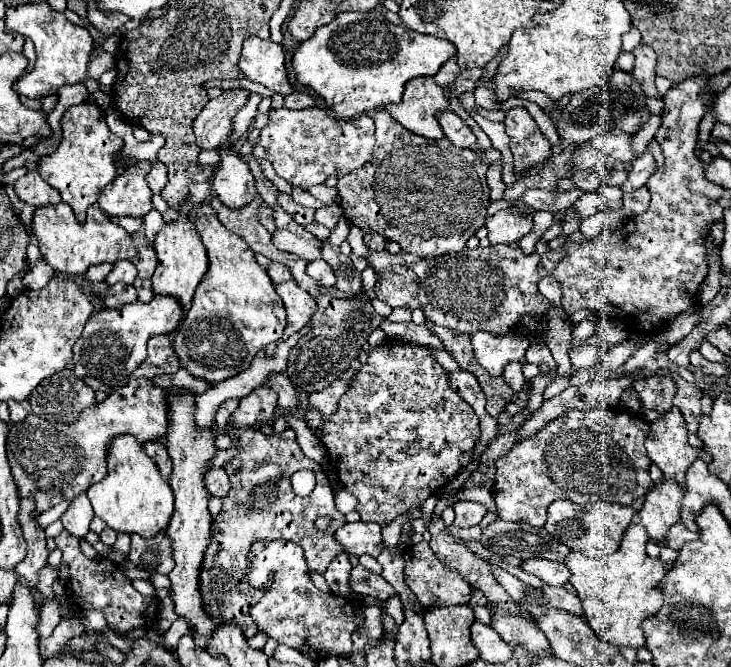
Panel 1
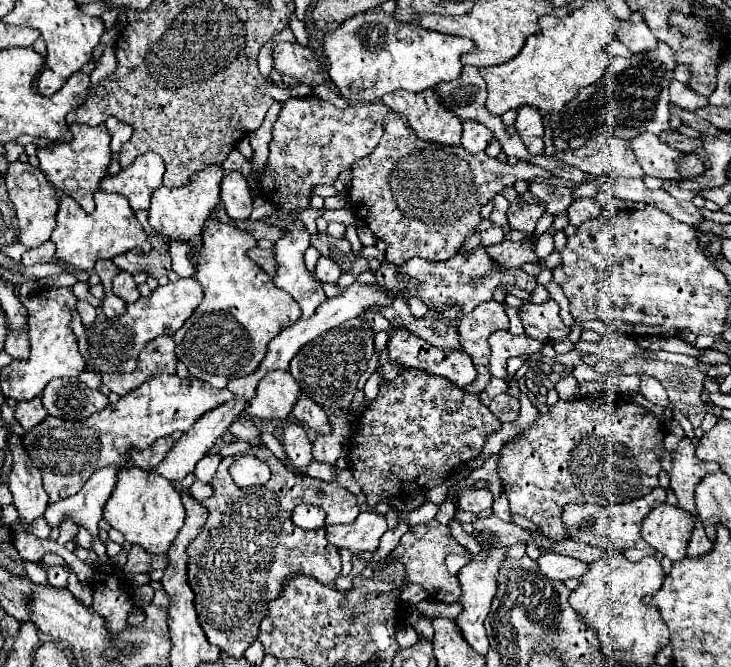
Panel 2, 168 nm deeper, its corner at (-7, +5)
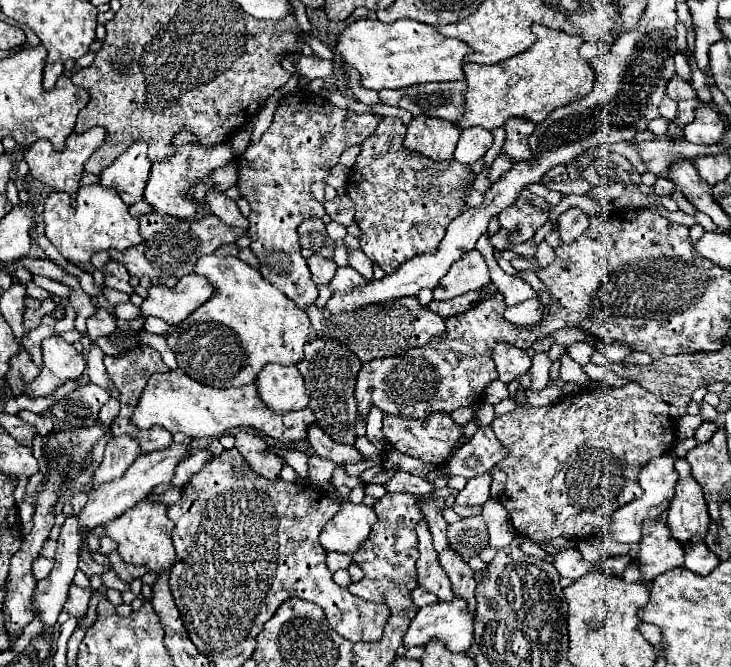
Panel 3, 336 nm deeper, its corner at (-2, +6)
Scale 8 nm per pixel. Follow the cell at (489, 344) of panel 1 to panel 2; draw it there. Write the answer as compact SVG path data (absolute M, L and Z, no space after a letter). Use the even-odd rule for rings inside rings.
M494 332L490 336L490 374L496 378L506 378L506 362L508 358L514 356L526 356L526 354L534 354L542 348L542 342L522 334L522 336L514 336L510 332Z

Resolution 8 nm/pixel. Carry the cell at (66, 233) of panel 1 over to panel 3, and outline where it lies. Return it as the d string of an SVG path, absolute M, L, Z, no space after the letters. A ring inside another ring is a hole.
M101 185L81 187L79 201L73 205L69 195L55 191L45 201L45 235L59 249L59 253L73 265L87 265L97 251L125 251L141 243L139 219L129 215L129 207L121 201L119 193Z

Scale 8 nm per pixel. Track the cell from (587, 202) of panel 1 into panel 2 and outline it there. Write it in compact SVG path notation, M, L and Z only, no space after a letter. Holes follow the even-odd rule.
M580 198L568 206L568 218L574 228L578 228L586 220L596 218L598 212L600 212L600 204L594 198Z

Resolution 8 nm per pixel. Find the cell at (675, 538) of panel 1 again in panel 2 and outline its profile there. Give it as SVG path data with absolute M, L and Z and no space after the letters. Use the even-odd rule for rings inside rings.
M696 520L694 522L694 530L692 530L692 538L690 538L690 544L688 544L688 558L698 558L698 556L704 556L712 550L712 542L706 538L706 532L702 528L702 522Z

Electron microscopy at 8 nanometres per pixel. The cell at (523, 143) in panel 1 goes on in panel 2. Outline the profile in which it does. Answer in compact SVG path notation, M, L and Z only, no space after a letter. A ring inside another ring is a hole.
M532 106L520 108L514 126L530 154L544 154L544 142L542 142L544 124L542 124L542 114L538 110L534 110Z

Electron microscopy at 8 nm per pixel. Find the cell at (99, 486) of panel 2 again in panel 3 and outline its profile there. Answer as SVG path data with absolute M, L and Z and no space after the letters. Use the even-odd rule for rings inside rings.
M129 435L111 437L111 441L107 443L107 449L105 449L105 457L103 457L101 465L97 467L97 471L93 473L91 489L95 489L97 485L103 485L103 483L109 483L117 477L123 477L139 453L141 453L139 445L133 437L129 437Z

